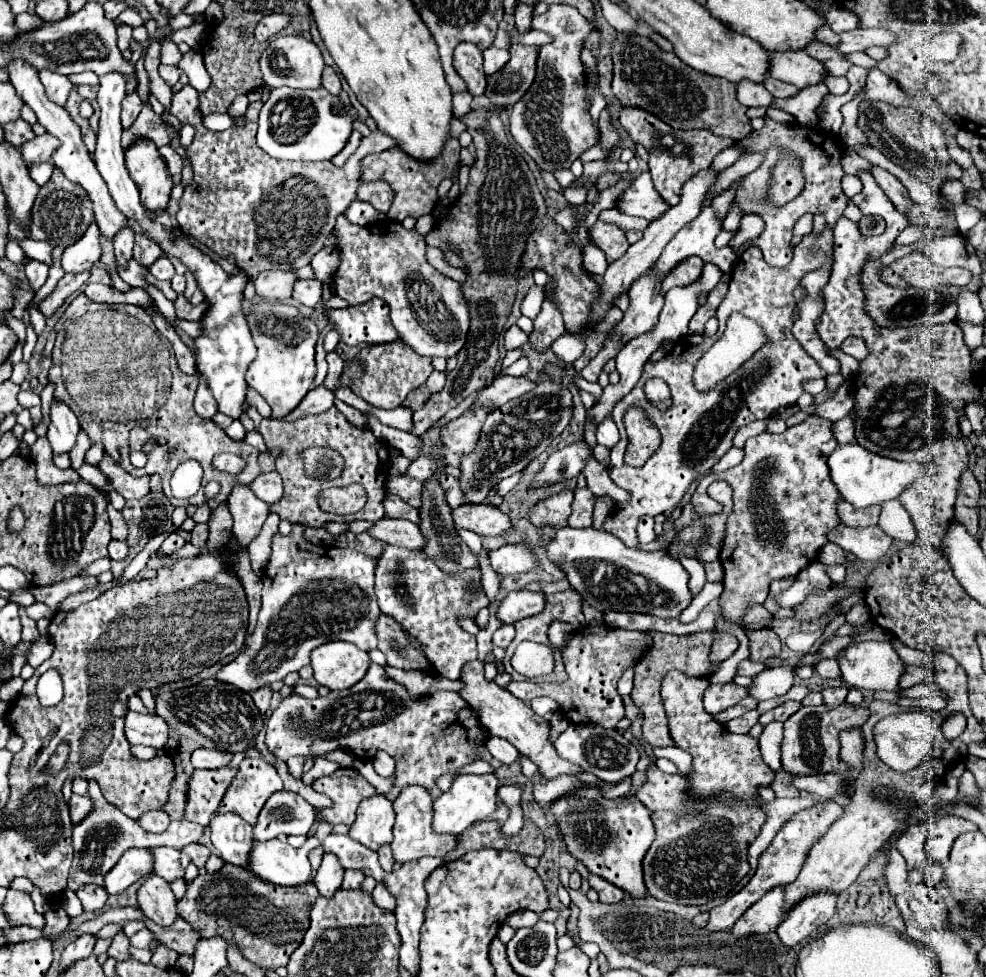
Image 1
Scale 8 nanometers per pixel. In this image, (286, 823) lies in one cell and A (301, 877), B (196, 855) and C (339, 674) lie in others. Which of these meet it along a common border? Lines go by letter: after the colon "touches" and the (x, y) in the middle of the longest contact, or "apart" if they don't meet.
A: touches (266, 840)
B: apart
C: apart

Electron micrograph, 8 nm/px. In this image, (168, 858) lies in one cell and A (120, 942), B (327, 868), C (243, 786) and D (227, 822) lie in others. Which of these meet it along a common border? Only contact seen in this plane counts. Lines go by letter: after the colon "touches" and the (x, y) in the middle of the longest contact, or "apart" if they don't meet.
A: apart
B: apart
C: apart
D: apart

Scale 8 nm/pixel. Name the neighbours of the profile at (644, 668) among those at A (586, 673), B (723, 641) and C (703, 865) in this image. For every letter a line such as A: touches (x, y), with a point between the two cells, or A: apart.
A: touches (646, 654)
B: touches (710, 650)
C: touches (663, 703)

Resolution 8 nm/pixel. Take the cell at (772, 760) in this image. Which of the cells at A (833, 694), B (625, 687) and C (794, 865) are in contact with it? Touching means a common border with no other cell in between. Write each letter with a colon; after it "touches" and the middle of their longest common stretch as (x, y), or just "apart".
A: apart
B: apart
C: apart

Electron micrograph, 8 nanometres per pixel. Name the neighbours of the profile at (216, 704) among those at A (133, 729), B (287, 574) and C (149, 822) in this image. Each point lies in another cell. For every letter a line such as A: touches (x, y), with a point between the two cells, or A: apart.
A: touches (167, 728)
B: touches (232, 685)
C: touches (166, 814)

